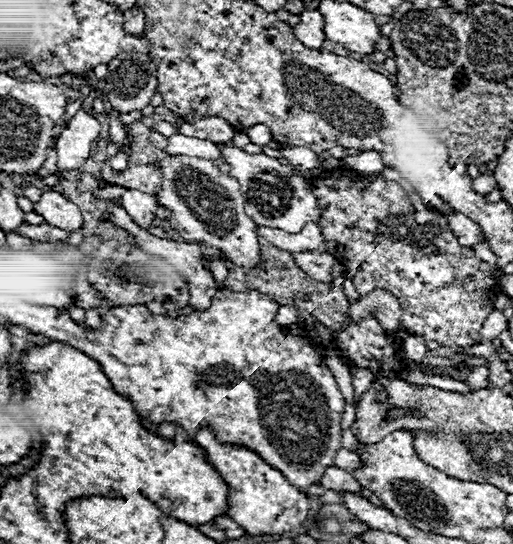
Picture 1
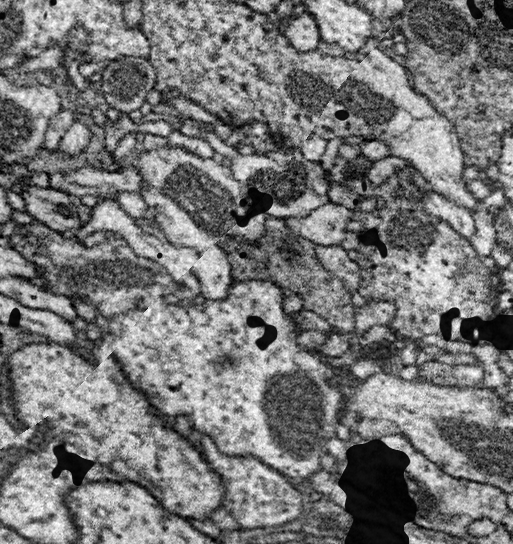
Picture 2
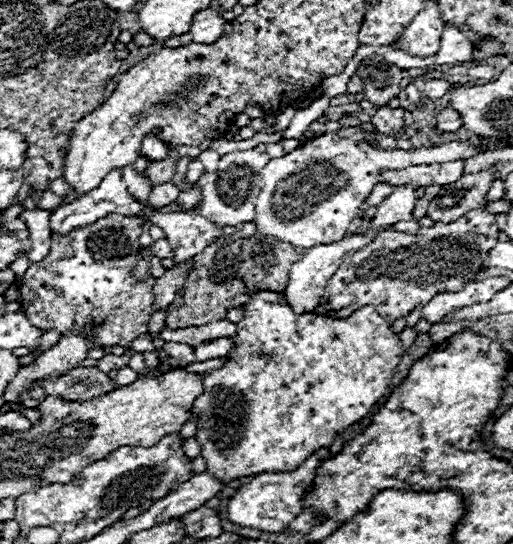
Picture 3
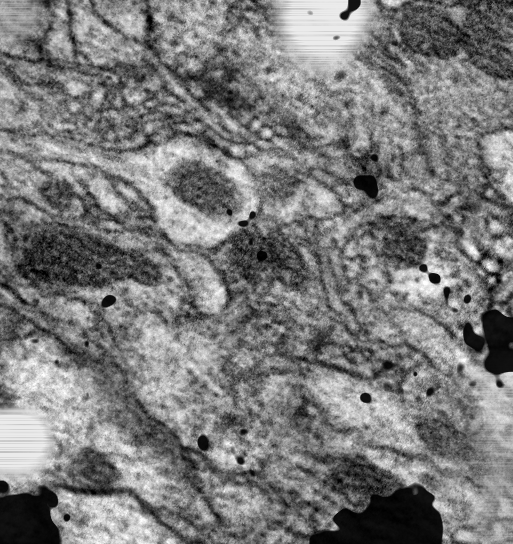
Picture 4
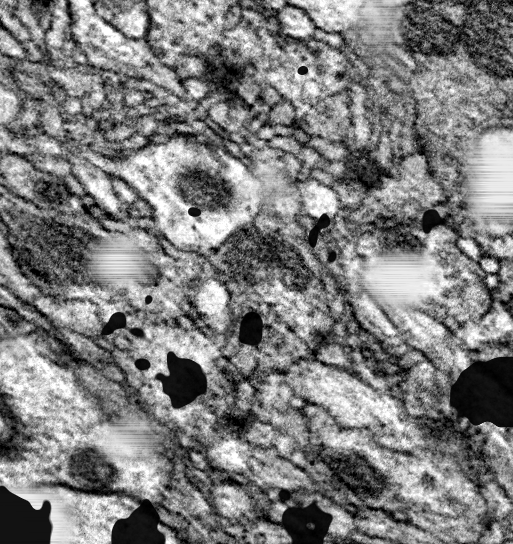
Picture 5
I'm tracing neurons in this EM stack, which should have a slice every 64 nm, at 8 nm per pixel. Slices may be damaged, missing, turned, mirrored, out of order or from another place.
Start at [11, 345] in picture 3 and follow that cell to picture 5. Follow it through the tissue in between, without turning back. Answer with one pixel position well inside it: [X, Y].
[499, 323]

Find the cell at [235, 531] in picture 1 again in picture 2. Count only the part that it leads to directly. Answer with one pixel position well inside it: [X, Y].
[224, 520]

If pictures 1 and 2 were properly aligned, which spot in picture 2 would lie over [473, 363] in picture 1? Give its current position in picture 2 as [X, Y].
[475, 361]

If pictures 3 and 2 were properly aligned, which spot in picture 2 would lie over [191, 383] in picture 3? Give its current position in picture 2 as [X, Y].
[328, 375]

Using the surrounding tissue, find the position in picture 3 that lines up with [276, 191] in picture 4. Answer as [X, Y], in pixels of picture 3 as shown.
[236, 191]

